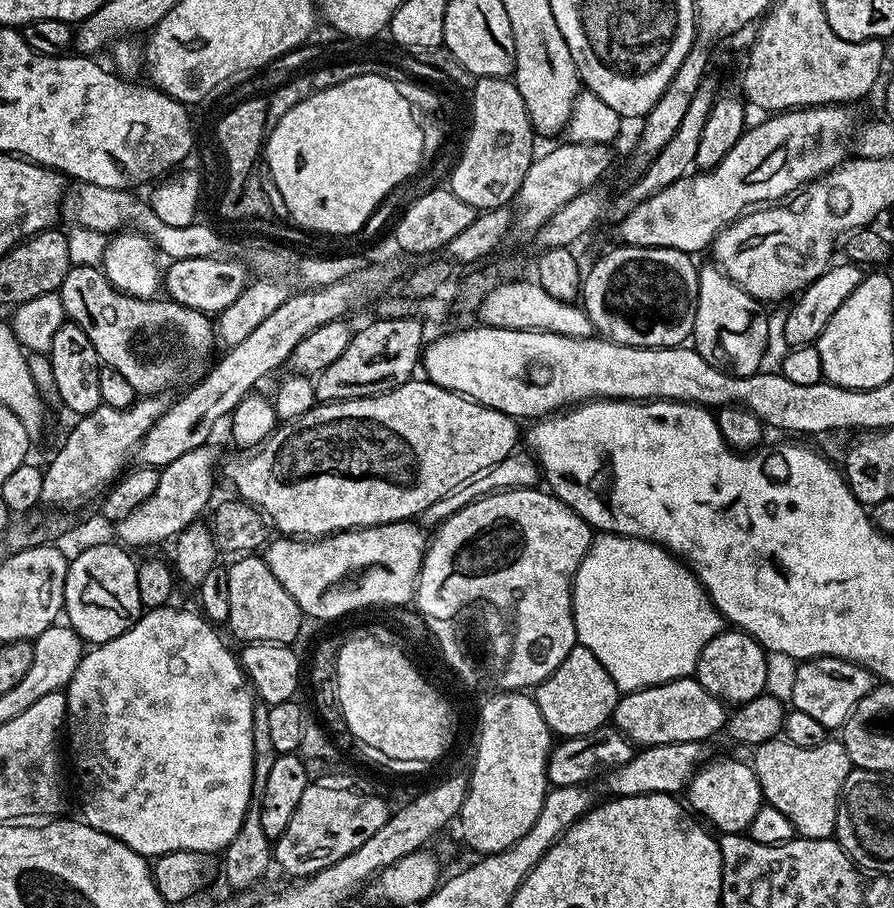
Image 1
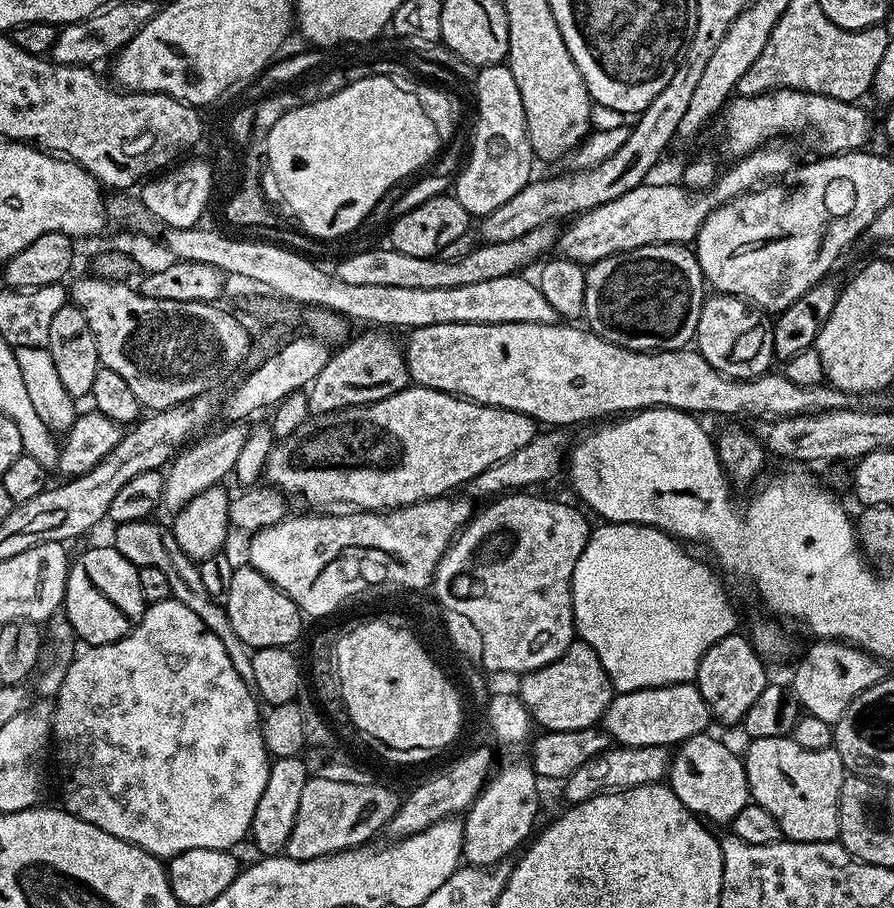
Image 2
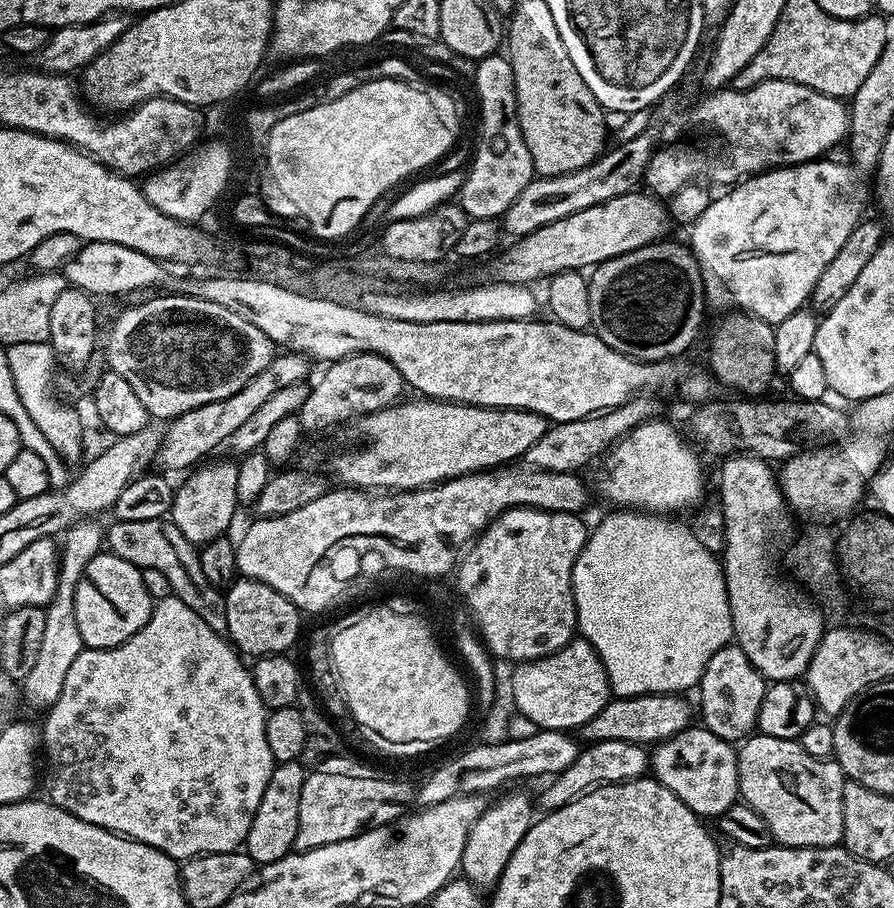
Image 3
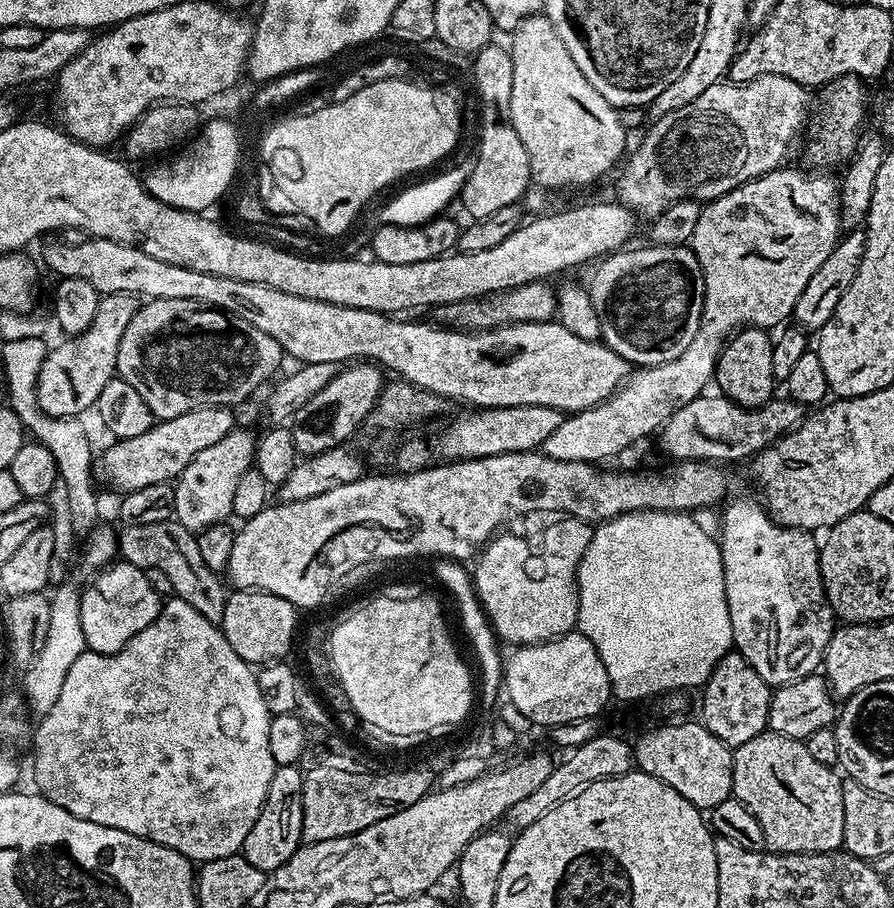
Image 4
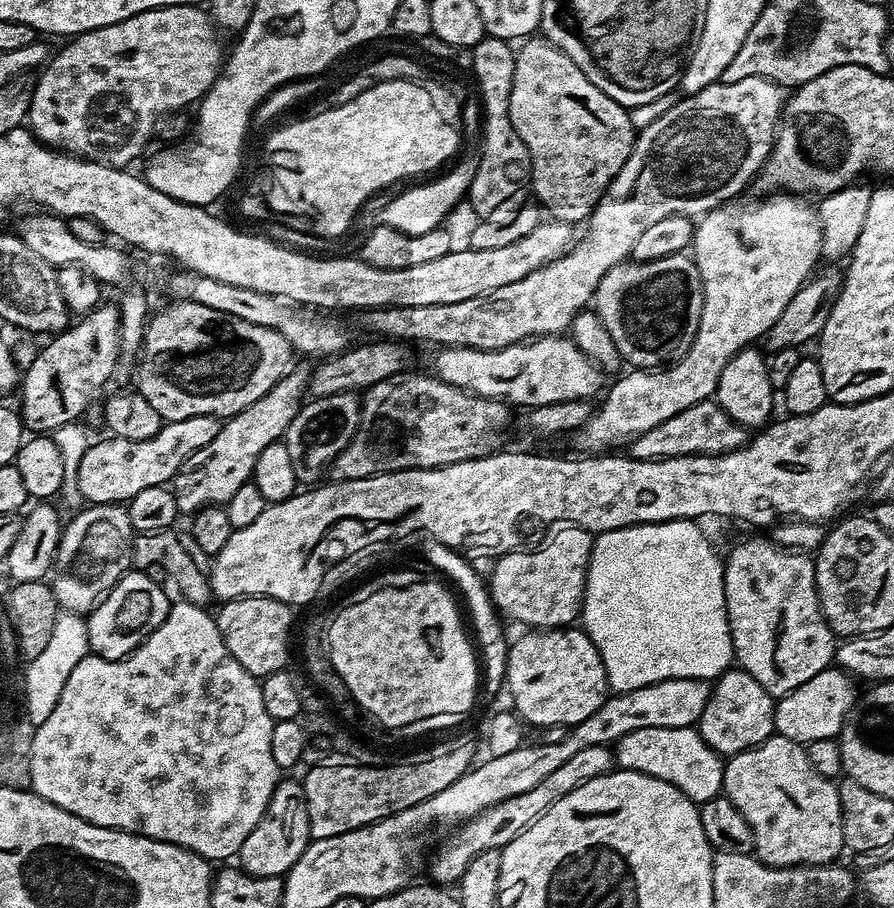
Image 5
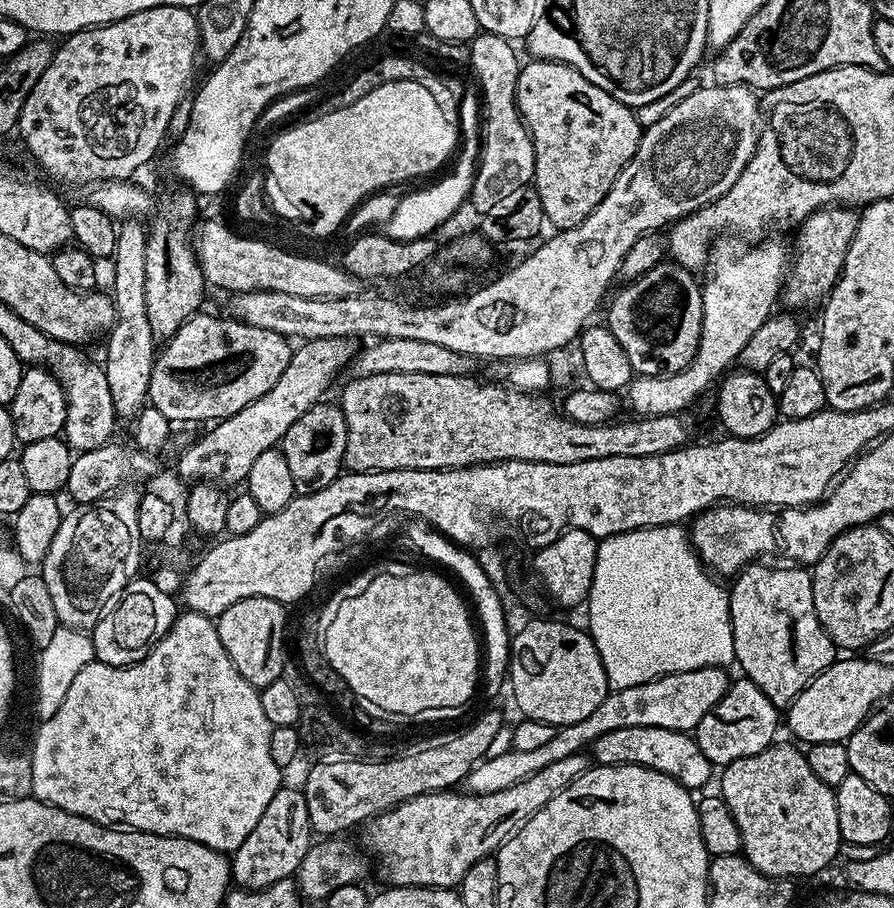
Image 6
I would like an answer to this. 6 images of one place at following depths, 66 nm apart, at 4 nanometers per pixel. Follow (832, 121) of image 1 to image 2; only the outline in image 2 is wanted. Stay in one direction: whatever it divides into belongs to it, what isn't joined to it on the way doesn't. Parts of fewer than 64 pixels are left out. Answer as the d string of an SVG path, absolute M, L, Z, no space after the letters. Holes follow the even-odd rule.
M772 142L751 152L749 156L739 157L729 172L721 171L717 175L716 183L707 191L689 191L676 182L645 182L622 194L622 198L614 198L614 202L606 202L588 212L582 212L569 223L572 224L569 228L565 227L561 231L559 255L576 264L591 266L608 256L619 256L651 244L691 245L715 208L777 178L787 177L793 171L792 152L784 144L787 143Z

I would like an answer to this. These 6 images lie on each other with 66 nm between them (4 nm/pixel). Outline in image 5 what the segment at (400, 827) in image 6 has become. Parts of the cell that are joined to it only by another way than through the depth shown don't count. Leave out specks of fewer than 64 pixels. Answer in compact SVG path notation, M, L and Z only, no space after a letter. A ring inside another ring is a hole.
M586 746L586 750L578 750L578 754L573 754L558 770L554 770L554 774L542 778L538 786L526 790L526 794L506 798L506 802L498 802L484 812L479 812L478 815L463 821L453 831L457 832L441 846L440 853L433 858L431 879L440 886L455 885L466 870L466 866L470 866L470 862L478 854L504 849L527 824L533 824L555 800L566 798L566 794L570 794L570 790L578 790L582 782L590 782L590 778L598 778L615 768L616 758L611 747Z

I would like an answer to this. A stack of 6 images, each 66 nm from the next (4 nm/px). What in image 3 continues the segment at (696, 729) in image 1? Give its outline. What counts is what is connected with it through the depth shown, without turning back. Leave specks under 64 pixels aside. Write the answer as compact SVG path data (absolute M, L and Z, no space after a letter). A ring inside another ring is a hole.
M675 693L613 697L590 722L584 723L578 730L579 739L586 744L612 740L634 741L645 746L657 744L691 725L694 708L686 699Z

